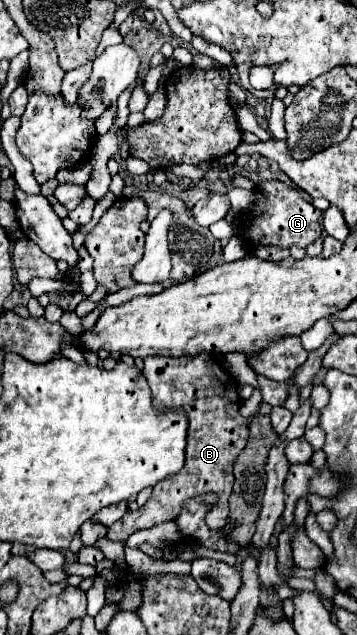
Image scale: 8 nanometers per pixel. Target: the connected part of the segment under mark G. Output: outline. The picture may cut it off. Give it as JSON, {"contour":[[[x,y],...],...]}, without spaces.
{"contour":[[[266,180],[256,184],[256,202],[254,202],[254,208],[248,214],[244,214],[242,228],[246,230],[244,238],[252,250],[258,246],[306,248],[316,238],[322,236],[320,218],[322,218],[322,212],[314,208],[310,202],[306,202],[296,188],[286,186],[280,180]]]}

